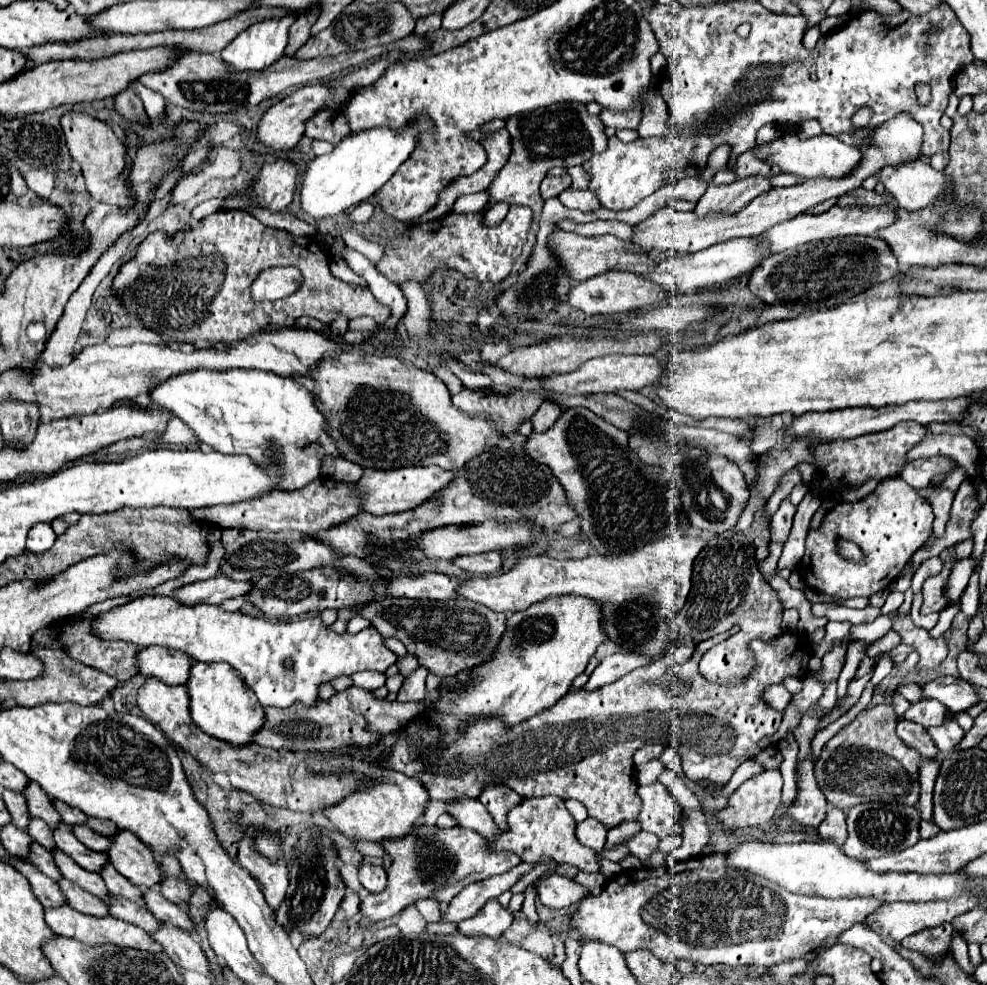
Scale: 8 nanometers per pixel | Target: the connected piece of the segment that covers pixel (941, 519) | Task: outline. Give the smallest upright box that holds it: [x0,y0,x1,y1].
[919,488,955,537]

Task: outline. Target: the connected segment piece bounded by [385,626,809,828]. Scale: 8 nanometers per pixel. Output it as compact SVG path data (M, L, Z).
M733 626L725 634L717 634L709 640L703 640L701 644L697 644L693 658L681 666L674 662L672 649L655 662L649 662L621 676L619 680L599 690L567 692L555 706L521 722L515 728L503 728L499 720L485 718L467 724L463 738L453 734L439 734L433 730L427 730L417 736L399 736L399 742L385 766L403 772L405 776L419 778L427 786L431 800L445 802L455 800L461 794L477 798L483 784L499 782L513 788L521 796L553 794L563 800L575 798L585 804L589 816L601 820L607 828L613 828L625 820L633 820L639 816L641 798L637 794L639 786L633 782L633 754L641 746L671 744L681 754L685 764L685 776L689 780L711 780L717 784L725 784L741 762L749 760L751 756L755 756L755 752L761 750L759 740L763 736L777 732L783 712L769 708L761 700L761 692L769 684L779 684L785 676L801 678L807 674L809 638L805 634L781 634L779 638L775 638L775 642L755 639L749 644L749 648L753 650L753 658L757 660L757 666L751 670L751 674L745 676L739 684L715 684L699 672L699 660L713 644L725 640L727 636L731 636L731 632L737 630L739 626Z

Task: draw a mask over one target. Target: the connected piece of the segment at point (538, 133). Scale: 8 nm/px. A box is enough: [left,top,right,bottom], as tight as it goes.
[485,102,607,218]

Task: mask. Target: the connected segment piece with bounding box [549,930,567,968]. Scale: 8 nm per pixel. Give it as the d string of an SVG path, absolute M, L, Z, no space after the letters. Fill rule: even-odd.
M549 930L549 934L551 934L551 938L553 938L553 944L555 944L555 958L553 958L553 964L557 966L557 968L561 968L561 964L565 962L565 944L563 944L563 940L561 940L561 934L559 932L553 932L553 930Z

